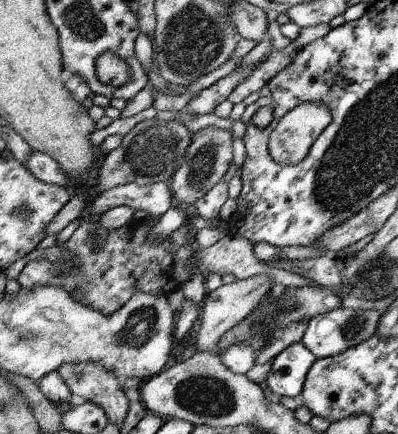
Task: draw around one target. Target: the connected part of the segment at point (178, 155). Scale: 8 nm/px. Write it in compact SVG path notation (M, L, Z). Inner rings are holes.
M145 119L137 123L127 135L121 139L121 145L111 151L103 161L97 177L99 191L108 191L117 186L129 183L140 185L166 183L169 185L173 173L181 166L186 151L192 142L192 133L180 121L169 122L154 119Z

